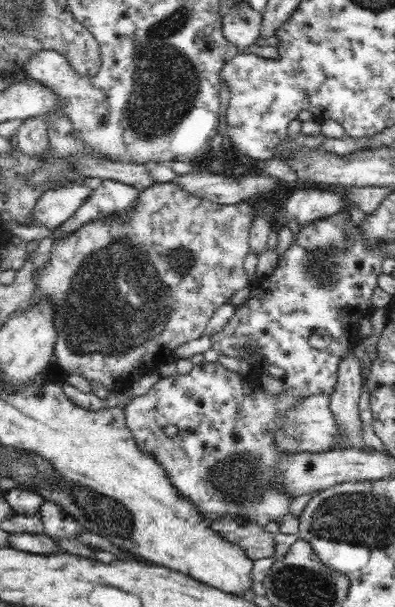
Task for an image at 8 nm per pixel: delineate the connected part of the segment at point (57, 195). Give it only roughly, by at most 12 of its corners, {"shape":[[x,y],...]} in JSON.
{"shape":[[76,185],[46,192],[36,220],[54,229],[90,193]]}

